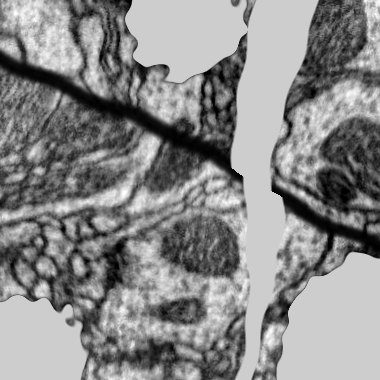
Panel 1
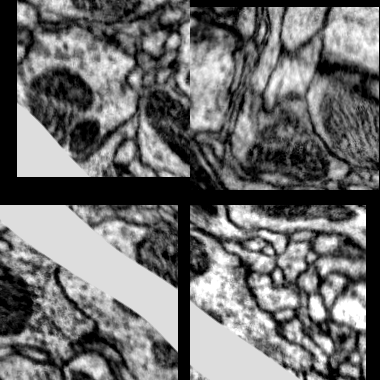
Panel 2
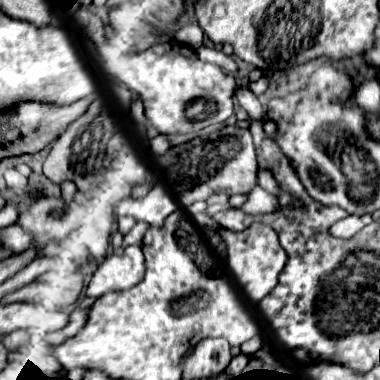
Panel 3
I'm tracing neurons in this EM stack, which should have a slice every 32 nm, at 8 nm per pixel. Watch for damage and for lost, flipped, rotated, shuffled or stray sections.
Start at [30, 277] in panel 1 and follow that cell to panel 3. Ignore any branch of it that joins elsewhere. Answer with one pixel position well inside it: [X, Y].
[34, 292]

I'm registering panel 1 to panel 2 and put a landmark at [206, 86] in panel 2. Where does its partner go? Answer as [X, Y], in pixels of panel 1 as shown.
[161, 110]

